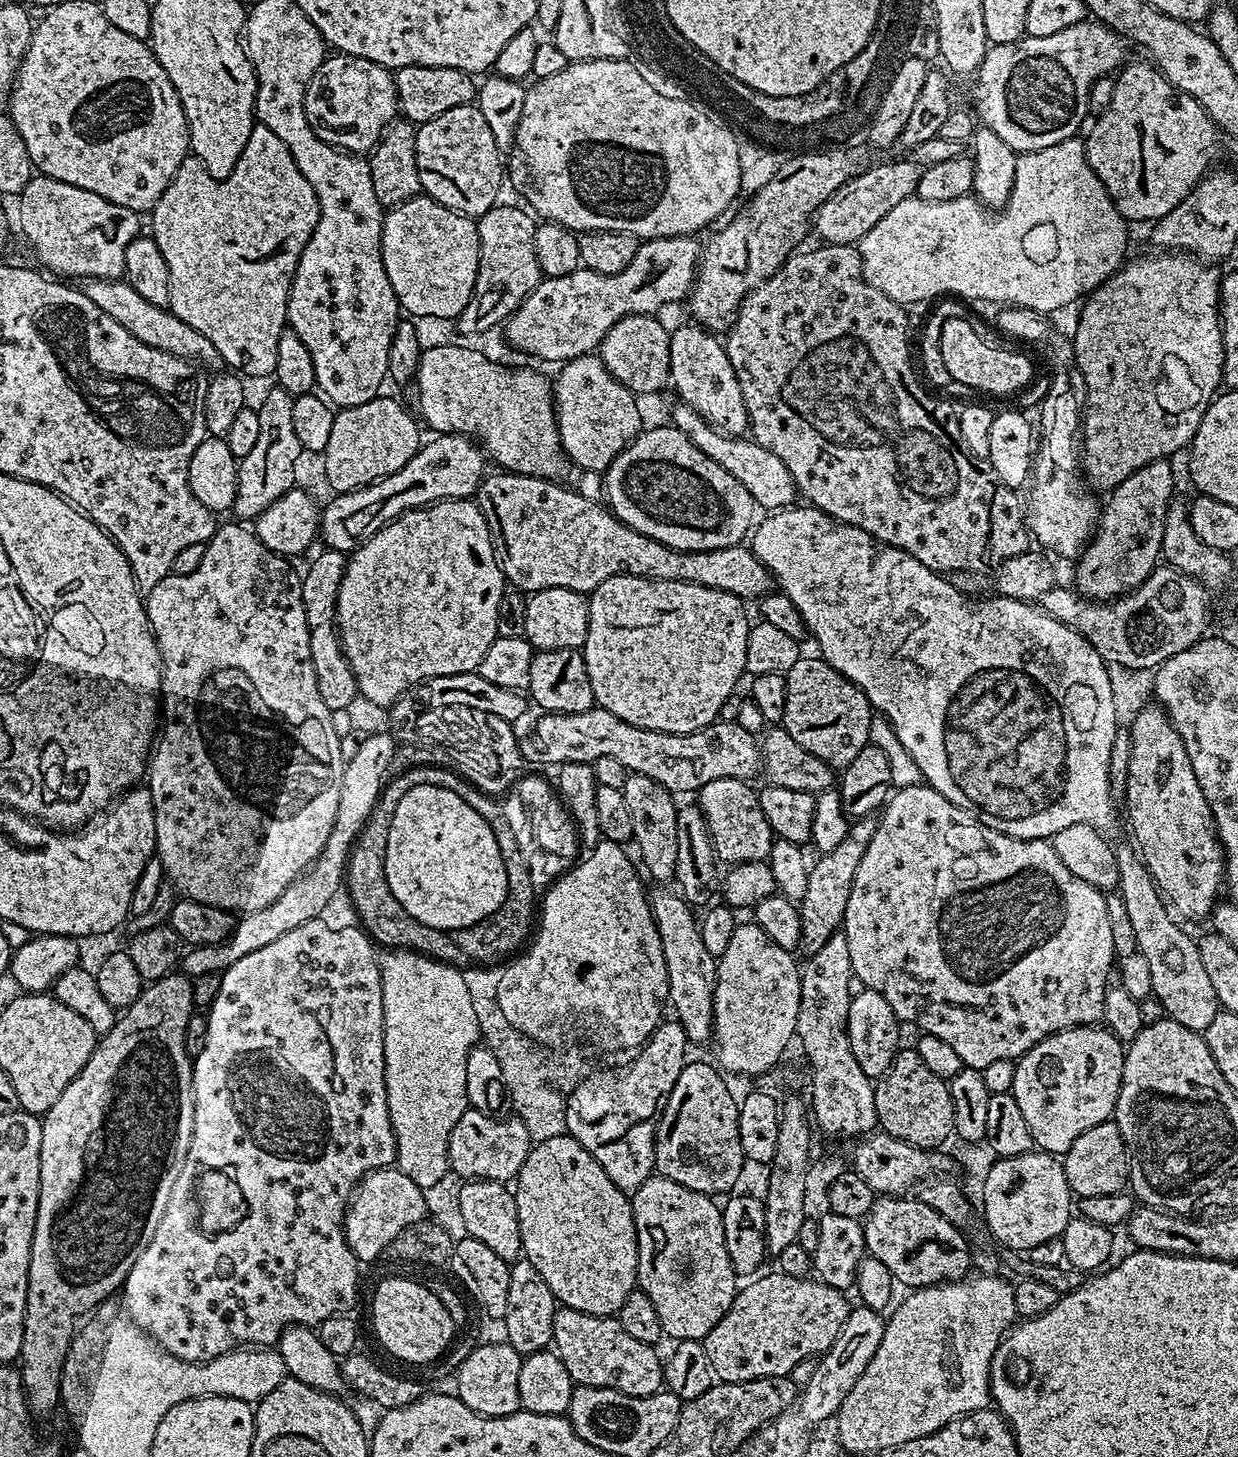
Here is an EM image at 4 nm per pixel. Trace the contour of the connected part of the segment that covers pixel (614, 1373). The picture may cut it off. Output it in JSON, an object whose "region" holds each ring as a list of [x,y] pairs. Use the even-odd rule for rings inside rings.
{"region":[[[557,1307],[551,1343],[577,1385],[609,1388],[631,1396],[653,1396],[664,1384],[662,1356],[653,1345],[630,1338],[630,1334],[622,1330],[619,1319]]]}

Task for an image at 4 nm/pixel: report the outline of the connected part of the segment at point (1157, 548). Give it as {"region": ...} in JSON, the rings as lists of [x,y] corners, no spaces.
{"region":[[[1167,459],[1150,462],[1142,466],[1142,470],[1130,474],[1126,482],[1111,489],[1109,496],[1112,497],[1109,498],[1108,504],[1106,500],[1103,505],[1094,535],[1074,564],[1076,567],[1074,588],[1080,595],[1095,601],[1113,601],[1134,591],[1157,567],[1163,546],[1164,519],[1167,516],[1168,505],[1174,499],[1172,491],[1176,488],[1176,476],[1168,464],[1171,463]]]}

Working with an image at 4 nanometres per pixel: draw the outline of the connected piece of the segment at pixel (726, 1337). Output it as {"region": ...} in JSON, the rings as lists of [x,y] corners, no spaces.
{"region":[[[779,1270],[769,1276],[757,1275],[739,1289],[732,1299],[730,1310],[704,1335],[706,1358],[710,1358],[713,1377],[717,1381],[746,1382],[767,1376],[788,1376],[803,1360],[811,1361],[831,1348],[838,1338],[850,1311],[850,1303],[843,1291],[820,1283],[816,1278],[792,1277]]]}

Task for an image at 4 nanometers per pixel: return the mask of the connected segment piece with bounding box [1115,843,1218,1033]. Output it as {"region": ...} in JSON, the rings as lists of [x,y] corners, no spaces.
{"region":[[[1131,843],[1128,844],[1115,845],[1118,891],[1122,902],[1126,902],[1126,914],[1130,923],[1134,925],[1137,949],[1150,966],[1150,975],[1154,982],[1152,996],[1160,999],[1161,1006],[1168,1011],[1165,1012],[1167,1019],[1203,1033],[1210,1022],[1214,1022],[1218,1005],[1214,986],[1210,986],[1210,978],[1202,967],[1202,958],[1198,958],[1196,940],[1188,937],[1176,925],[1177,917],[1170,911],[1160,889],[1156,887],[1150,870],[1144,865],[1144,859]]]}

